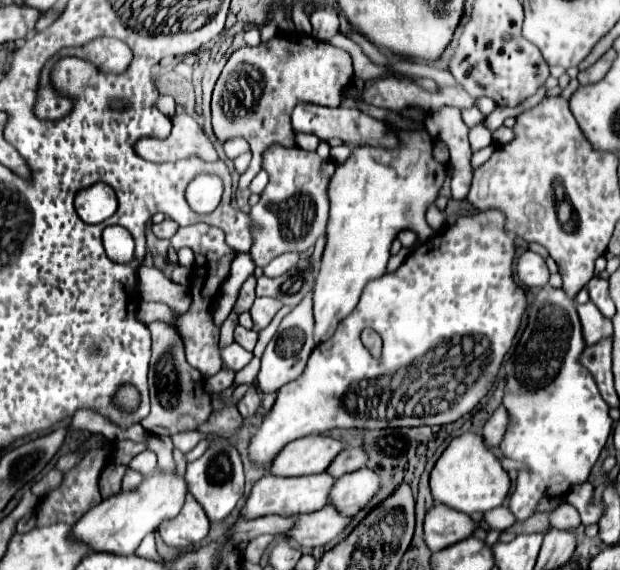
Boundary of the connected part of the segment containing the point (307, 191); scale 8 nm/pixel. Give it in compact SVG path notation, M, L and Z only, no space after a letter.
M271 145L263 153L263 171L271 175L285 173L285 181L269 181L261 191L261 199L251 207L249 219L253 223L253 247L251 255L257 267L265 267L271 259L297 251L303 253L315 245L315 241L325 235L327 225L327 183L335 171L335 161L321 159L315 151L305 151L301 147Z

